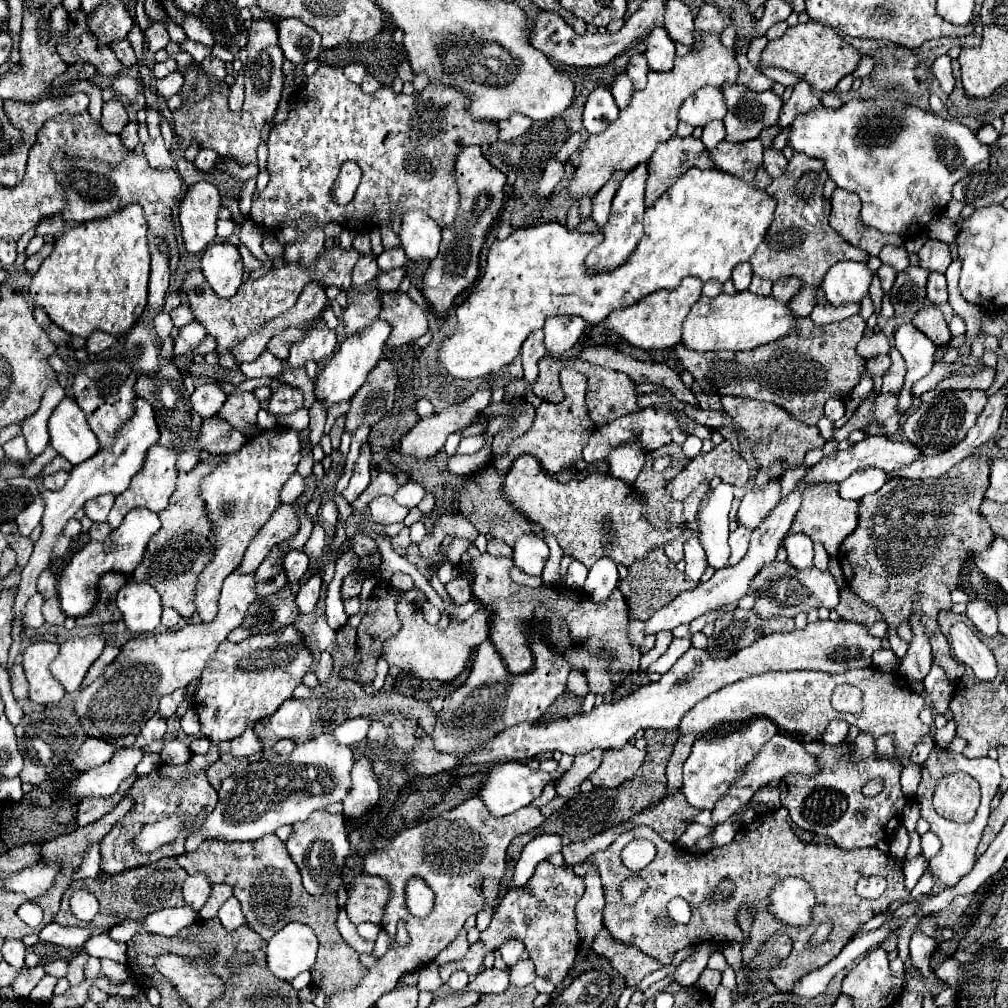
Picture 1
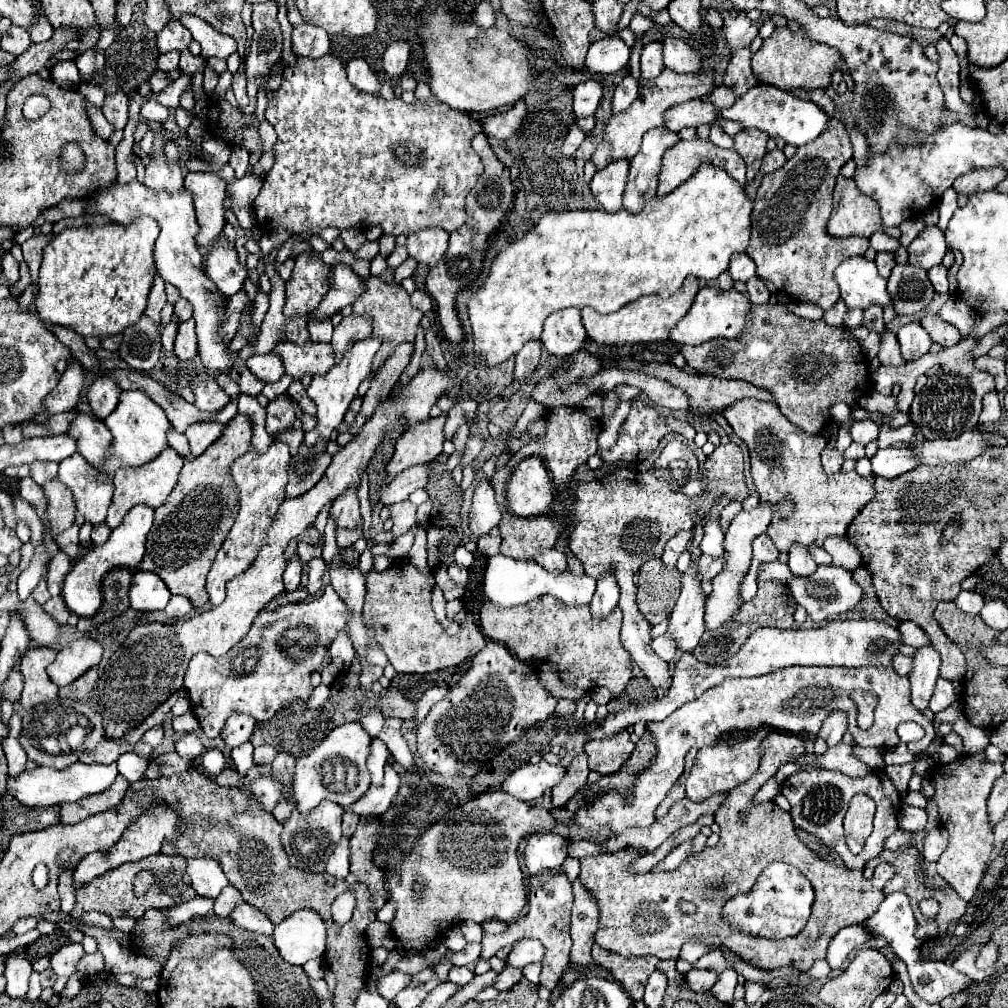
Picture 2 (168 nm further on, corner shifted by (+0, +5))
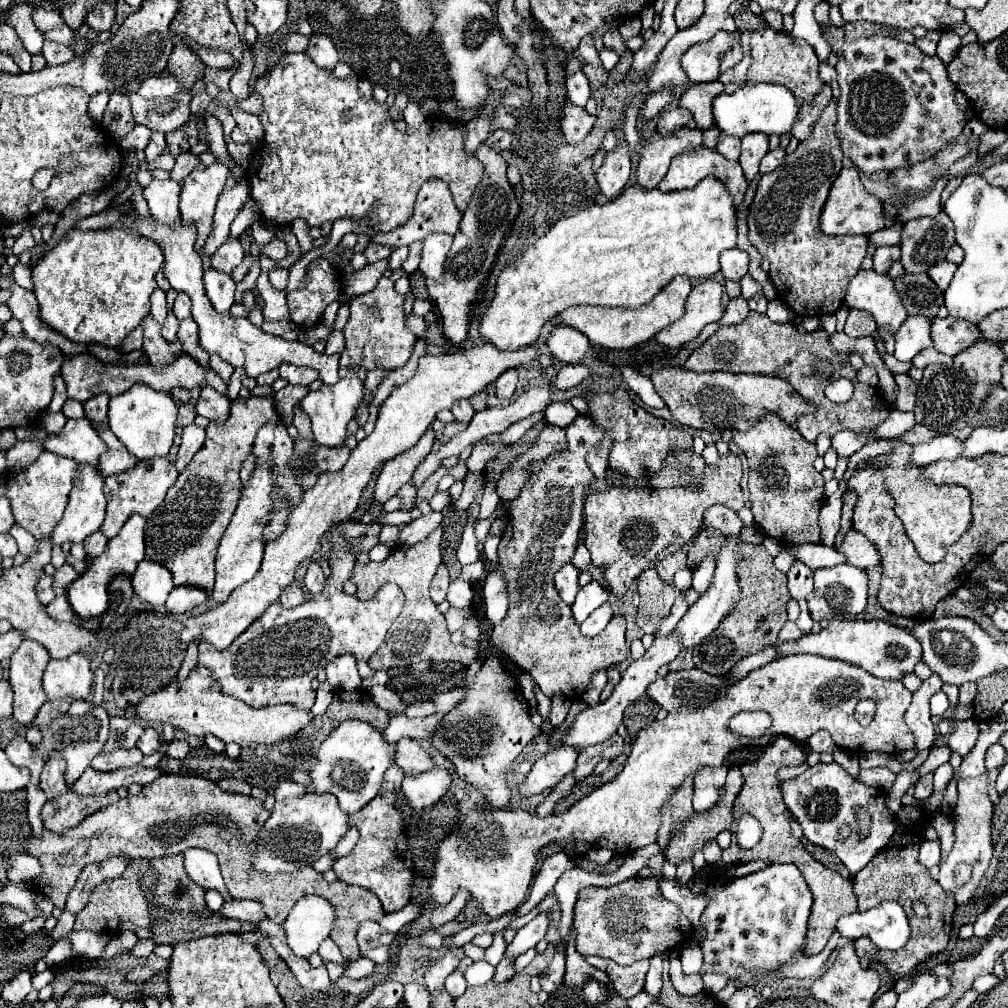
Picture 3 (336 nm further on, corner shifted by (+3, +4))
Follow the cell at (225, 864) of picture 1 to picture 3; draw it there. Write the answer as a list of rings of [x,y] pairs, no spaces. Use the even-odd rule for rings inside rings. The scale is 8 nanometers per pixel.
[[[162,774],[152,784],[144,786],[138,796],[120,798],[116,804],[102,808],[100,812],[88,816],[76,828],[56,834],[44,830],[42,838],[30,838],[26,854],[38,858],[44,866],[44,874],[38,878],[36,888],[50,896],[54,906],[64,908],[68,892],[76,884],[80,872],[86,864],[100,862],[112,856],[136,860],[136,858],[158,858],[168,854],[182,854],[186,848],[204,848],[218,856],[224,884],[232,898],[256,900],[264,906],[264,912],[276,924],[282,924],[288,918],[292,906],[308,894],[324,896],[336,908],[336,924],[330,938],[338,944],[344,956],[356,960],[360,956],[356,930],[364,920],[380,920],[384,916],[382,904],[374,892],[368,892],[360,886],[346,884],[342,880],[326,882],[322,874],[314,868],[302,868],[292,874],[274,874],[264,876],[256,872],[250,864],[252,842],[256,840],[258,830],[264,826],[268,810],[260,800],[242,794],[230,794],[216,786],[216,782],[200,776],[174,776]],[[88,840],[88,852],[80,860],[62,860],[62,854],[70,852],[78,842]]]

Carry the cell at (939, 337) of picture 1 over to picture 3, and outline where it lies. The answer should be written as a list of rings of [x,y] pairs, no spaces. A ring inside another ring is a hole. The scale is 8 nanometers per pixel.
[[[936,318],[932,320],[932,340],[938,352],[956,356],[980,340],[980,328],[962,318]]]

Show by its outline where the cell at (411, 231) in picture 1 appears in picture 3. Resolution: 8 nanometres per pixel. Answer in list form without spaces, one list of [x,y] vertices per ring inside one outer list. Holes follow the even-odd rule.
[[[432,234],[424,238],[424,248],[422,248],[422,260],[420,260],[420,272],[426,278],[432,278],[440,282],[442,270],[444,270],[444,260],[446,254],[452,246],[452,236],[450,234]]]

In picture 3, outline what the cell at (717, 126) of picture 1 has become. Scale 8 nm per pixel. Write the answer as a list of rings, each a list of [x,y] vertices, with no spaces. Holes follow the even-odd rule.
[[[720,136],[720,142],[718,142],[718,148],[716,148],[724,158],[728,160],[738,160],[740,156],[740,140],[736,140],[734,136]]]

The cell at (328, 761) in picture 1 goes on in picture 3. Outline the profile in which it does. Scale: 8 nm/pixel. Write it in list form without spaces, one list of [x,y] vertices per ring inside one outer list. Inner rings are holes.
[[[346,720],[322,742],[316,766],[310,770],[310,788],[316,792],[332,792],[340,808],[348,814],[366,806],[380,790],[384,772],[396,760],[396,744],[388,744],[374,726],[362,720]]]

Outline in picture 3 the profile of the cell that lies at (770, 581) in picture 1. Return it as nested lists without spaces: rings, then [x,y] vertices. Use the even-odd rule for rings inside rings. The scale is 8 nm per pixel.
[[[838,564],[828,570],[816,570],[816,590],[808,598],[812,620],[820,622],[840,614],[860,614],[866,608],[868,576],[864,568]],[[830,584],[830,594],[828,594]],[[830,596],[830,610],[824,610]]]

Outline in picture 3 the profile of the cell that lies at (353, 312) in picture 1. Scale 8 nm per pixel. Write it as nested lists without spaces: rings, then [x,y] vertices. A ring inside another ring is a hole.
[[[332,330],[330,338],[326,340],[324,354],[328,354],[328,356],[342,354],[342,350],[344,350],[344,334],[342,334],[342,330]]]

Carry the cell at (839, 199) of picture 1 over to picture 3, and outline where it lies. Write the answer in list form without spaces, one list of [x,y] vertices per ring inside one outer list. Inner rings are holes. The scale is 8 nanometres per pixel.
[[[854,166],[842,168],[842,172],[838,174],[838,180],[832,184],[830,194],[820,214],[820,228],[828,236],[842,236],[842,234],[866,234],[868,236],[884,228],[882,202],[874,194],[866,192],[866,188],[860,182],[860,174]]]

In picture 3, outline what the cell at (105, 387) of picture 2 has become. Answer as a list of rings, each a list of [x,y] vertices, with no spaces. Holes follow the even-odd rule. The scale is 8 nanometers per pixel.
[[[98,394],[90,400],[84,402],[84,412],[86,412],[86,418],[92,420],[92,422],[104,422],[106,420],[106,412],[108,412],[108,400],[110,396],[104,396],[104,394]]]

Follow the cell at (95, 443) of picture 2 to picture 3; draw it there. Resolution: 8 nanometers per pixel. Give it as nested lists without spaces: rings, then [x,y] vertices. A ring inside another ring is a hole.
[[[110,430],[100,432],[100,436],[108,444],[108,452],[100,460],[100,470],[102,470],[104,476],[126,472],[126,470],[130,470],[130,468],[134,468],[138,464],[138,460],[124,448],[124,444]]]

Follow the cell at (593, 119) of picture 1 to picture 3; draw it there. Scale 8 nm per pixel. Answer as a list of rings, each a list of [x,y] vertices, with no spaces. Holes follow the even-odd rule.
[[[576,72],[572,76],[566,76],[566,90],[568,98],[574,106],[586,106],[590,98],[590,84],[584,72]]]

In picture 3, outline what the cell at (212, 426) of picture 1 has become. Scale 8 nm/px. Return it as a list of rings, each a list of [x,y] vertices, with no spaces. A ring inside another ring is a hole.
[[[196,424],[186,426],[184,428],[184,434],[182,434],[182,444],[178,448],[176,462],[174,462],[174,466],[178,468],[178,472],[182,472],[186,468],[186,464],[202,448],[202,444],[204,444],[204,428],[200,428]]]

